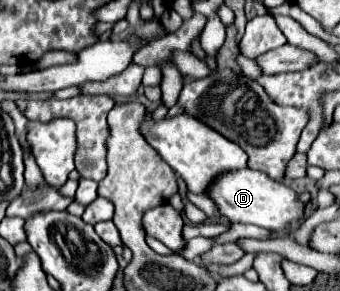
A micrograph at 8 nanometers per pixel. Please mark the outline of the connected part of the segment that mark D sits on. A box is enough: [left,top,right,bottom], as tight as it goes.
[206,169,304,229]

